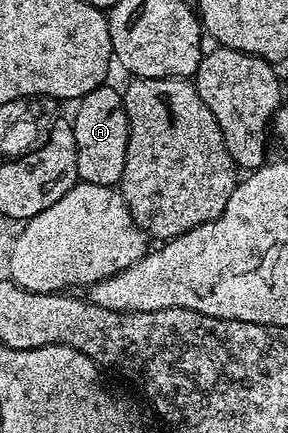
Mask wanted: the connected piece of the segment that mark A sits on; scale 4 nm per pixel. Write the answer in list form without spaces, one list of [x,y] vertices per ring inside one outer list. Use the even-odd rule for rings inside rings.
[[[111,84],[99,85],[75,106],[76,117],[71,118],[74,143],[78,155],[78,178],[83,183],[119,186],[120,176],[126,167],[128,146],[128,116],[124,110],[121,90],[111,89]]]

